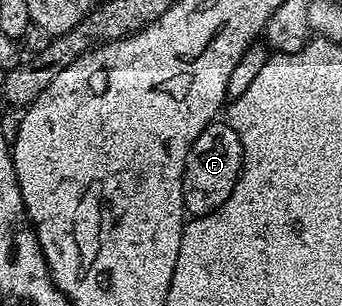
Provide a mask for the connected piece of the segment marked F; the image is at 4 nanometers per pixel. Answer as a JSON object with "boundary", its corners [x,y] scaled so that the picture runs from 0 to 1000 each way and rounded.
{"boundary":[[[635,392],[608,408],[567,458],[556,510],[538,552],[538,683],[553,703],[582,706],[626,693],[684,627],[684,601],[702,585],[702,556],[713,546],[713,487],[696,431],[664,395]]]}

